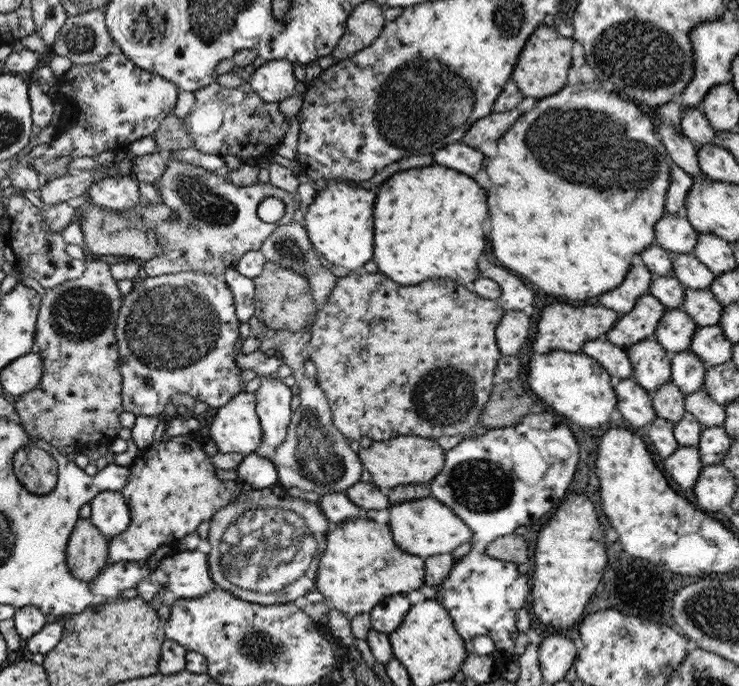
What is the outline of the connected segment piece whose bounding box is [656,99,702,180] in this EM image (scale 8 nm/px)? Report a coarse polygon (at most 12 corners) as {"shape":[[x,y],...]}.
{"shape":[[678,99],[656,110],[656,134],[672,164],[701,177],[697,146],[681,133]]}

